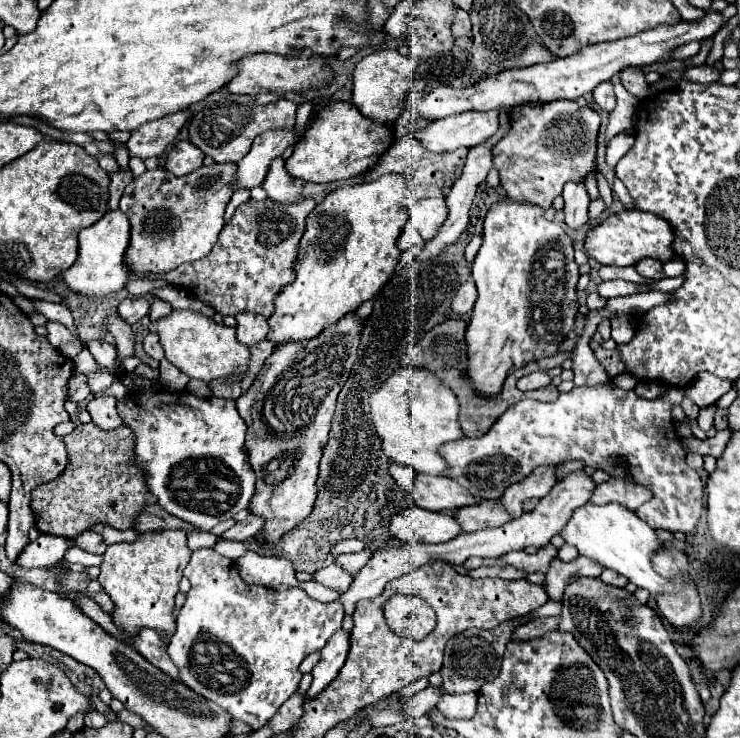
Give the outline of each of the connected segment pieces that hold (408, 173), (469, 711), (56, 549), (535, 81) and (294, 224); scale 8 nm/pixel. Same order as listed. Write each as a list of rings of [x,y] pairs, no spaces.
[[[402,138],[398,142],[394,142],[386,154],[382,154],[380,162],[366,174],[364,182],[370,182],[370,180],[376,180],[384,174],[402,174],[406,178],[406,184],[410,190],[416,192],[418,198],[430,198],[430,196],[442,196],[446,198],[450,188],[452,188],[452,182],[462,174],[462,166],[466,162],[466,152],[468,148],[458,148],[456,152],[440,152],[440,154],[434,154],[434,152],[428,152],[422,144],[418,144],[414,138]]]
[[[476,692],[470,694],[442,694],[436,704],[448,718],[472,718],[476,714]]]
[[[40,534],[34,542],[30,542],[22,554],[18,556],[16,564],[22,568],[52,568],[56,566],[64,552],[70,548],[70,540],[68,538],[60,538],[60,536],[50,536],[50,534]]]
[[[708,12],[702,20],[694,22],[678,22],[674,26],[658,26],[654,30],[646,30],[622,40],[614,42],[604,42],[604,44],[594,44],[586,46],[586,50],[580,50],[578,54],[566,56],[566,58],[556,58],[554,62],[540,62],[528,68],[510,68],[502,70],[502,74],[494,74],[490,78],[478,80],[474,86],[456,90],[450,86],[440,86],[420,98],[416,102],[416,112],[420,120],[440,120],[446,116],[462,114],[466,110],[498,110],[498,108],[514,108],[518,104],[528,104],[528,102],[552,102],[560,98],[568,100],[578,100],[586,92],[592,92],[600,82],[610,80],[616,72],[620,72],[626,66],[648,66],[664,56],[668,56],[676,46],[692,42],[692,40],[704,40],[714,36],[722,26],[722,18],[718,12]]]
[[[270,198],[264,202],[250,200],[240,204],[206,258],[182,264],[166,274],[146,274],[146,278],[186,288],[200,300],[210,302],[216,312],[224,316],[256,312],[268,318],[274,312],[274,296],[282,286],[294,280],[292,266],[298,256],[298,242],[304,234],[304,220],[314,206],[316,202],[312,198],[304,198],[296,204],[280,204]]]

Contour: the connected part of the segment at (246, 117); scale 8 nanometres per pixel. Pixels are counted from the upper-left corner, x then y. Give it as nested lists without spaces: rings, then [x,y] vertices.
[[[218,90],[204,98],[190,120],[188,134],[190,142],[196,144],[204,154],[212,156],[214,162],[240,162],[256,136],[272,128],[294,128],[296,120],[296,104],[280,98],[272,104],[256,104],[252,96],[234,96],[228,90]]]

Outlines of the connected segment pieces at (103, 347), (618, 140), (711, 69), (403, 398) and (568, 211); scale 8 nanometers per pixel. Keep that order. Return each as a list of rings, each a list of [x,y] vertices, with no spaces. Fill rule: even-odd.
[[[94,340],[88,344],[88,350],[92,352],[94,360],[98,362],[98,366],[106,368],[108,372],[114,372],[116,370],[116,362],[118,362],[118,352],[116,352],[116,346],[108,344],[108,342],[100,342],[100,340]]]
[[[620,132],[616,134],[610,142],[608,142],[608,150],[606,150],[606,162],[610,166],[616,166],[618,160],[634,146],[634,134],[632,132]]]
[[[694,66],[694,68],[688,68],[686,74],[684,74],[684,80],[690,80],[690,82],[698,82],[698,84],[712,84],[713,82],[718,82],[721,72],[717,70],[714,66]]]
[[[396,368],[394,374],[390,374],[370,396],[370,414],[382,442],[382,452],[390,460],[408,464],[416,472],[430,476],[442,476],[448,468],[444,458],[438,454],[438,448],[462,438],[458,410],[460,404],[454,392],[440,382],[436,374],[428,374],[428,370],[422,368]]]
[[[568,182],[564,186],[564,192],[562,192],[562,198],[564,198],[564,222],[568,228],[576,230],[580,226],[584,226],[588,222],[588,204],[590,204],[590,198],[588,198],[588,192],[582,184],[574,184],[574,182]]]

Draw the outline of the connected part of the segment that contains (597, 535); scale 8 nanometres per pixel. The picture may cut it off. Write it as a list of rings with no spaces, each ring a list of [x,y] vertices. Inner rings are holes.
[[[612,502],[612,504],[584,504],[566,522],[566,526],[560,530],[560,536],[566,540],[566,544],[572,544],[582,556],[590,556],[604,564],[606,568],[616,570],[618,574],[626,576],[632,584],[650,590],[650,594],[658,592],[680,592],[684,588],[686,578],[678,578],[674,582],[658,576],[652,570],[650,564],[650,554],[662,546],[662,542],[656,538],[656,532],[640,520],[632,510],[626,510],[622,504]]]

